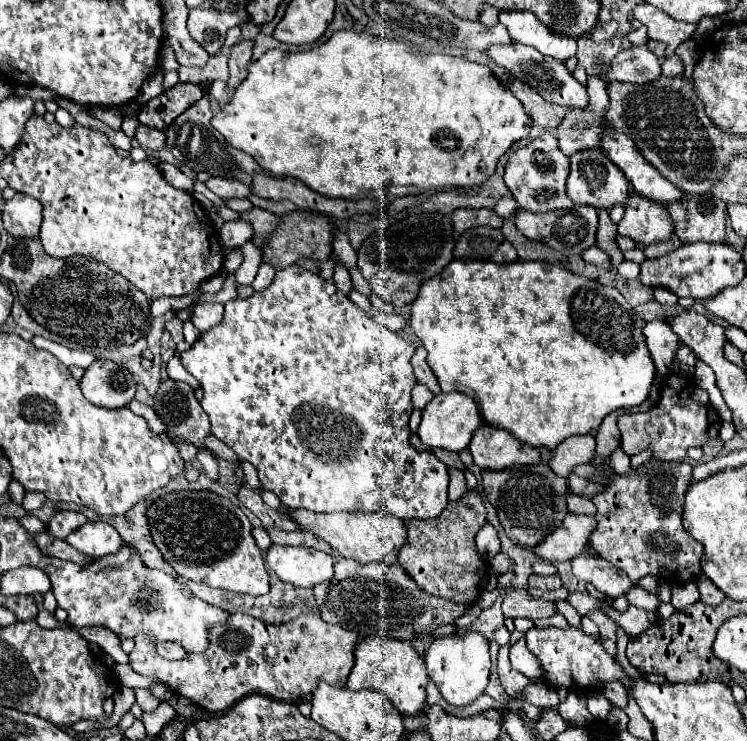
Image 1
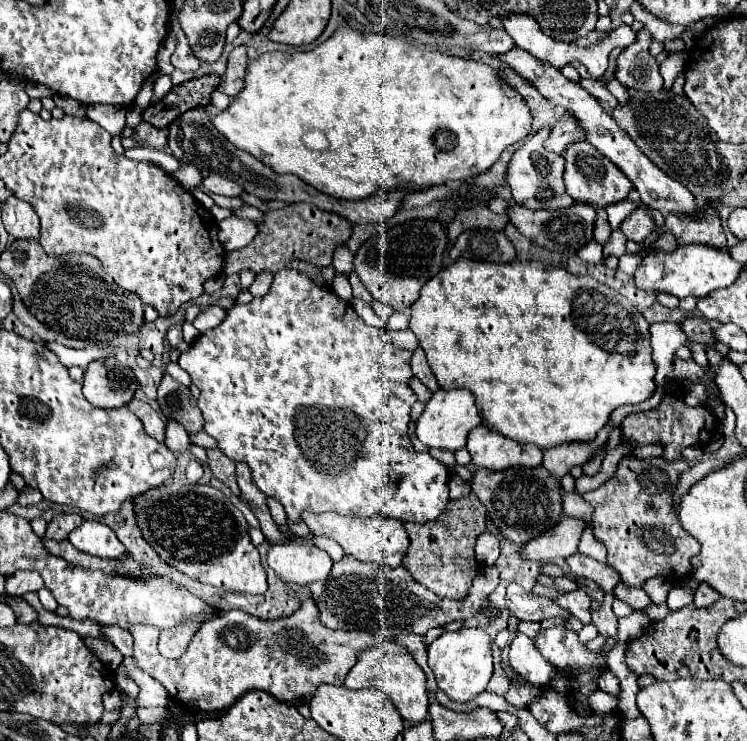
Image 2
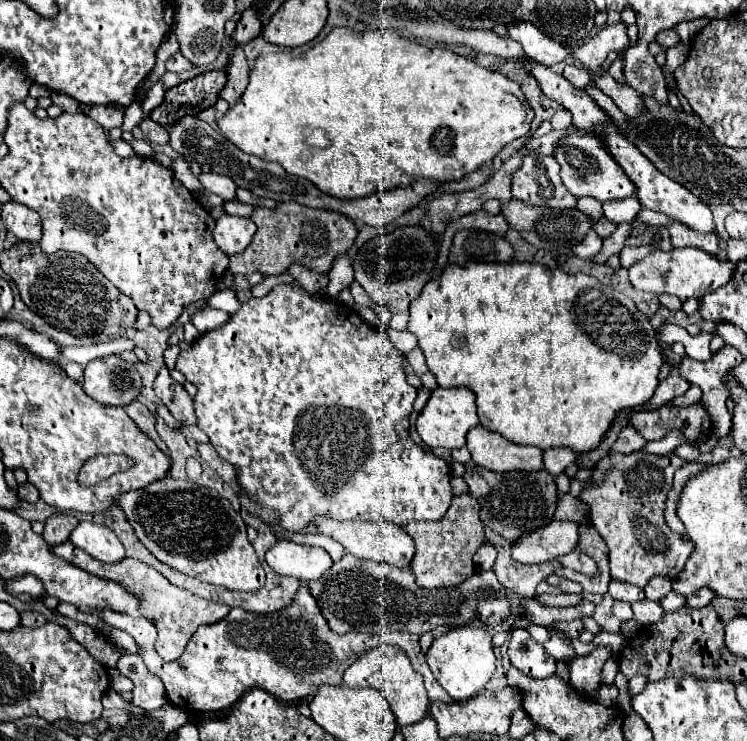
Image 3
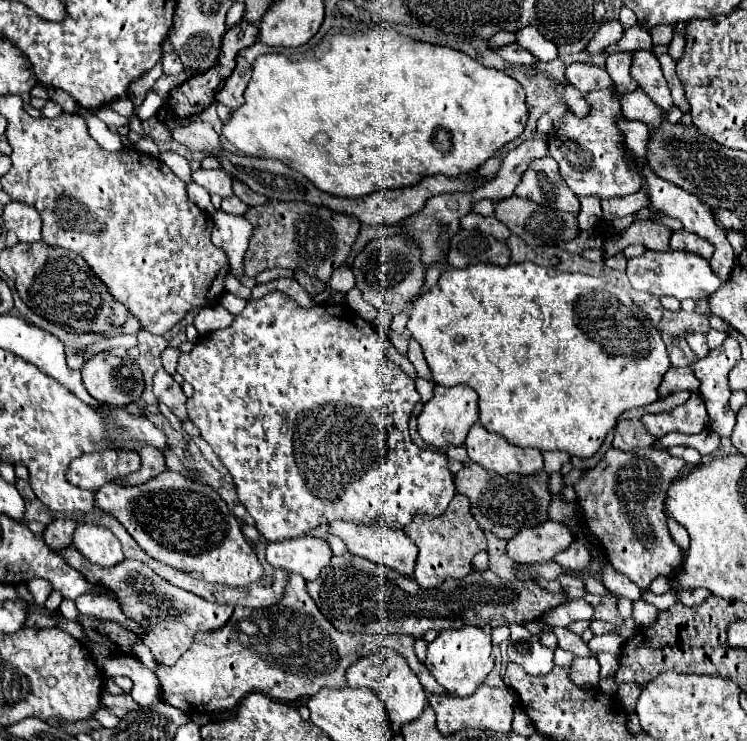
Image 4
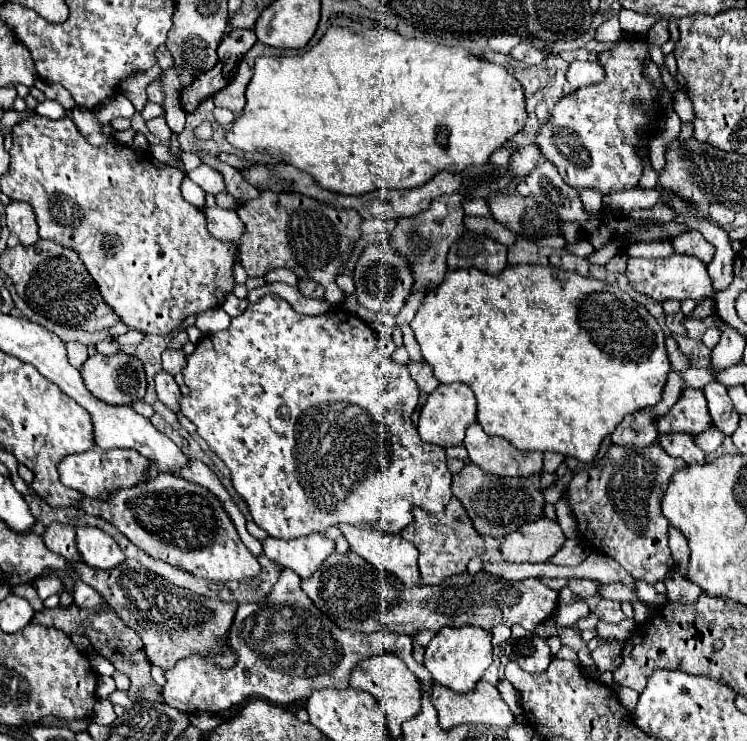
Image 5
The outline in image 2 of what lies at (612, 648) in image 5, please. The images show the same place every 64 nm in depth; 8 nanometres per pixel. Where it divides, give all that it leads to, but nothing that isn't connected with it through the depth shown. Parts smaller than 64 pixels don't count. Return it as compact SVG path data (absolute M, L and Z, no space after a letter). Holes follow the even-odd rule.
M604 672L600 678L598 678L598 688L602 692L608 692L612 696L620 696L620 680L612 674L612 672Z

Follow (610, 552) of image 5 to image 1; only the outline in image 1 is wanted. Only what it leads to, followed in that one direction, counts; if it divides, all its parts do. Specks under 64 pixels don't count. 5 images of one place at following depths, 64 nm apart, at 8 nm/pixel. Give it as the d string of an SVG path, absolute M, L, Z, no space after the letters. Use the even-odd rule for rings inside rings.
M648 460L628 476L618 476L604 492L596 494L598 528L590 536L592 550L628 574L636 584L642 576L656 576L668 584L692 582L702 568L704 546L688 536L682 526L684 492L692 480L692 466L686 462Z

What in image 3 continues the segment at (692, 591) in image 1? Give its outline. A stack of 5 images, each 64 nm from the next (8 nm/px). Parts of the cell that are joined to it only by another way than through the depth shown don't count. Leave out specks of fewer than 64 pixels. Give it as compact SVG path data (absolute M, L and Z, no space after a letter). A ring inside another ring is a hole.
M670 592L662 602L662 608L666 610L666 612L676 612L676 610L680 610L682 606L686 606L686 596L680 596L678 592Z

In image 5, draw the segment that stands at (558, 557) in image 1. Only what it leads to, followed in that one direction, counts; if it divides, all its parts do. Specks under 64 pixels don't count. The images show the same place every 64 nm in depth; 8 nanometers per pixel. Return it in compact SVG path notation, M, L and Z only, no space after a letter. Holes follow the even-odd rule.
M540 518L504 536L500 550L506 562L548 562L564 546L564 538L558 522Z

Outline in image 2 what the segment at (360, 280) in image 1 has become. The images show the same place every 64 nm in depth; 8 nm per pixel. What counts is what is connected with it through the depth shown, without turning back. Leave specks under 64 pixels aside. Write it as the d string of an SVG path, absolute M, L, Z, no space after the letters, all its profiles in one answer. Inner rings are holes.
M356 272L350 274L350 284L352 284L354 296L358 296L358 298L362 298L362 300L366 300L366 302L372 302L372 294L368 292L368 288L366 288L360 280L356 280Z

